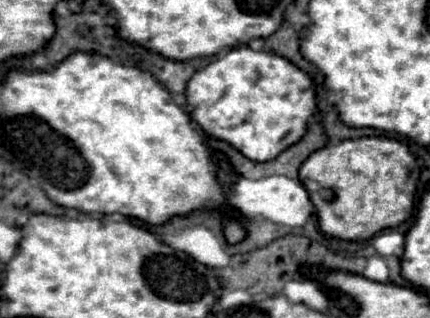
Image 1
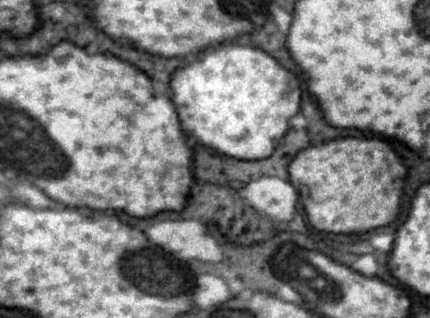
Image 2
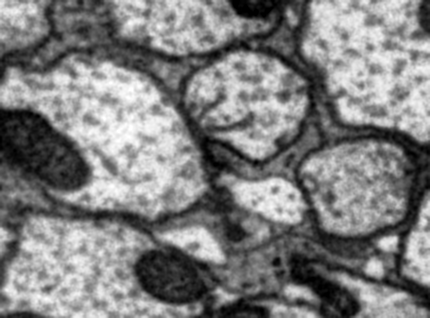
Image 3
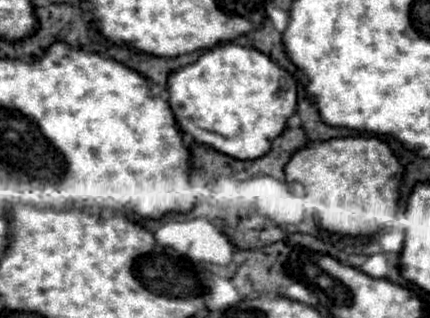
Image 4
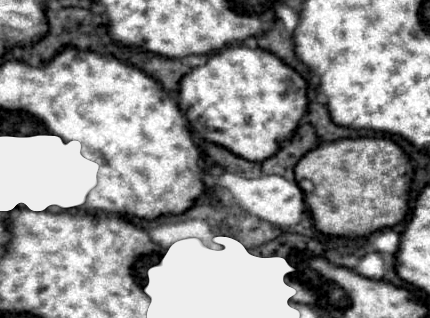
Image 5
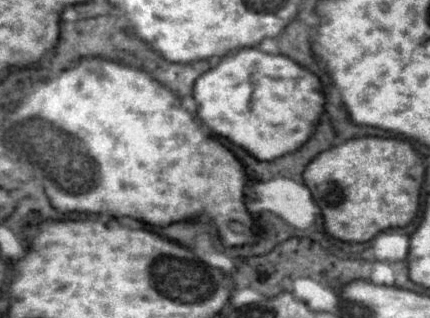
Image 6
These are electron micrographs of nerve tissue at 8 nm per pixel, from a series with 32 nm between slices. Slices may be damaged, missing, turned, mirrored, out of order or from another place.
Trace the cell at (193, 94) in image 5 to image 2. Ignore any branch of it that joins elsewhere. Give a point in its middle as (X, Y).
(237, 100)

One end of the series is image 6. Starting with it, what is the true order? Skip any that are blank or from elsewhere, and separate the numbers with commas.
6, 1, 3, 5, 4, 2

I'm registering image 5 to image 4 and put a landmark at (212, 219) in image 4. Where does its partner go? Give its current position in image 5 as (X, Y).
(205, 219)

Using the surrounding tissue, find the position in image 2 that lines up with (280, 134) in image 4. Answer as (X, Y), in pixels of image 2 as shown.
(287, 135)

